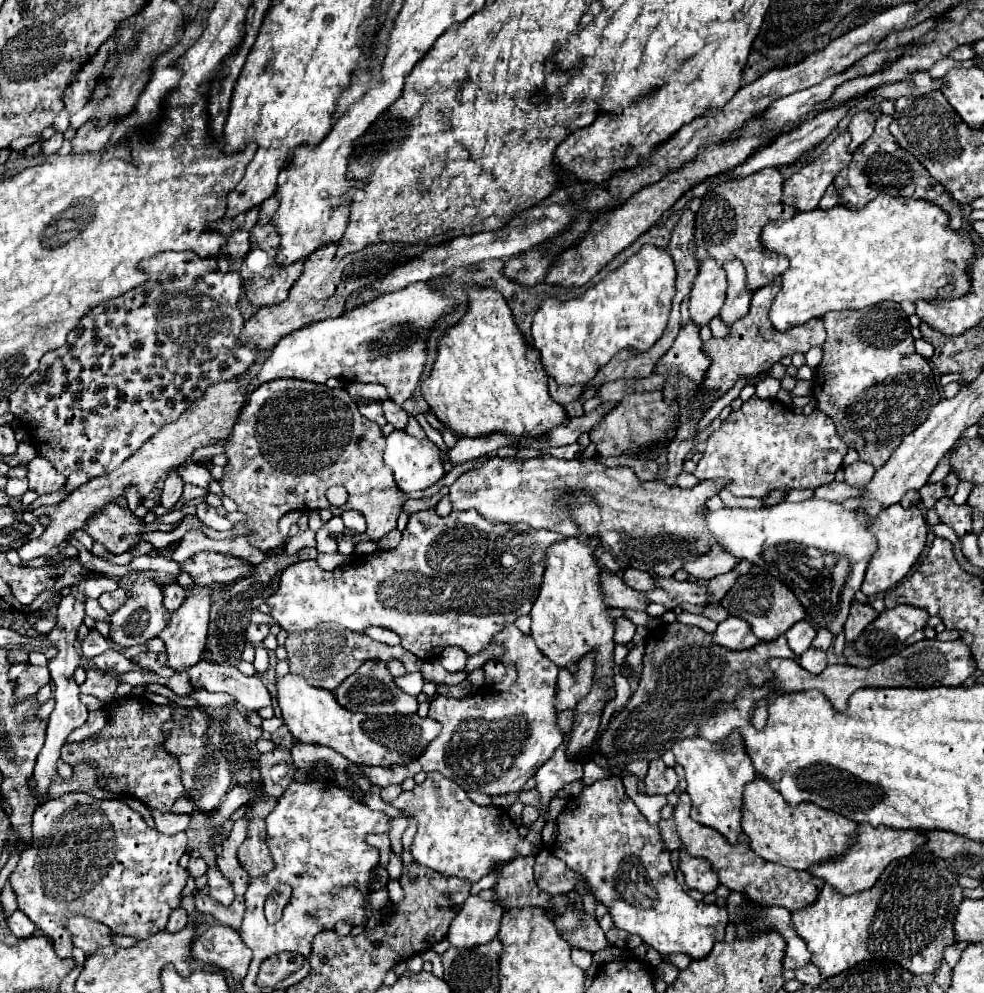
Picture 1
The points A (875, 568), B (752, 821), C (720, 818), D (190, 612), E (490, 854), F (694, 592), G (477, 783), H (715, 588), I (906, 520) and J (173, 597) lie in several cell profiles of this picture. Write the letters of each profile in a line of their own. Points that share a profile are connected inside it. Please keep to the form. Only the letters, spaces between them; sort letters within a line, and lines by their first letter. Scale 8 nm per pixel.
A I
B
C
D
E
F
G
H
J

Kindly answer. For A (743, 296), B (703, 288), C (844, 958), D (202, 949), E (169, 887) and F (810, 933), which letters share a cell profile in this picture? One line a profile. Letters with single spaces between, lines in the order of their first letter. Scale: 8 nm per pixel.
A
B
C F
D
E

